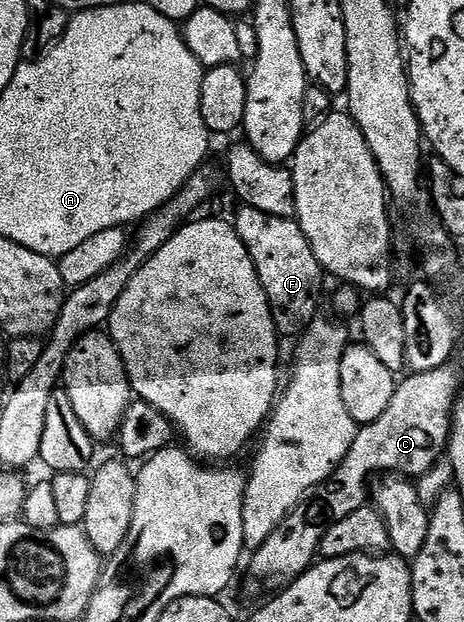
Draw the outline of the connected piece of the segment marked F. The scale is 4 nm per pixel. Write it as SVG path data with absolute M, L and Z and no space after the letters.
M245 206L239 209L232 216L232 223L256 266L256 274L260 278L260 286L264 286L279 337L301 337L306 327L320 314L318 303L322 300L324 279L320 262L316 254L312 254L312 246L297 219L280 218Z

